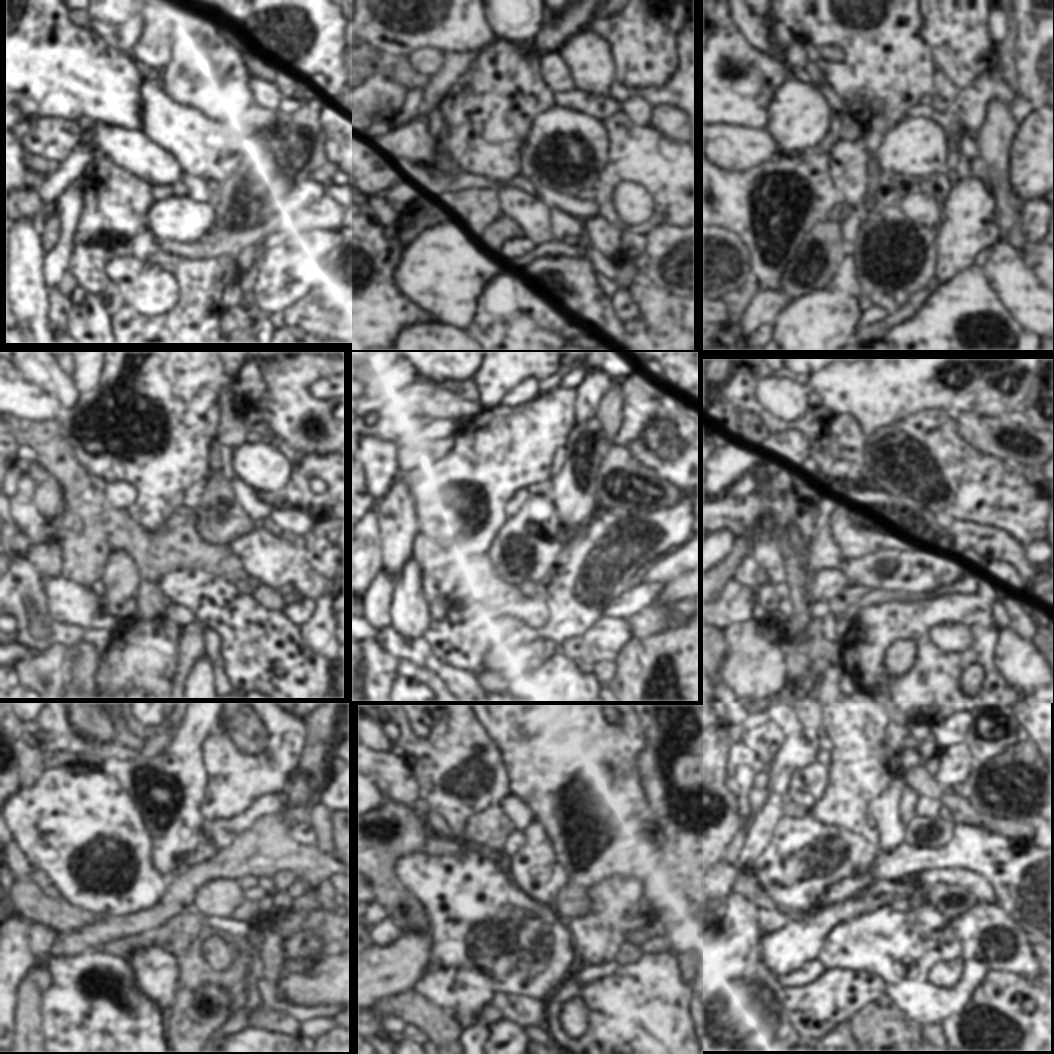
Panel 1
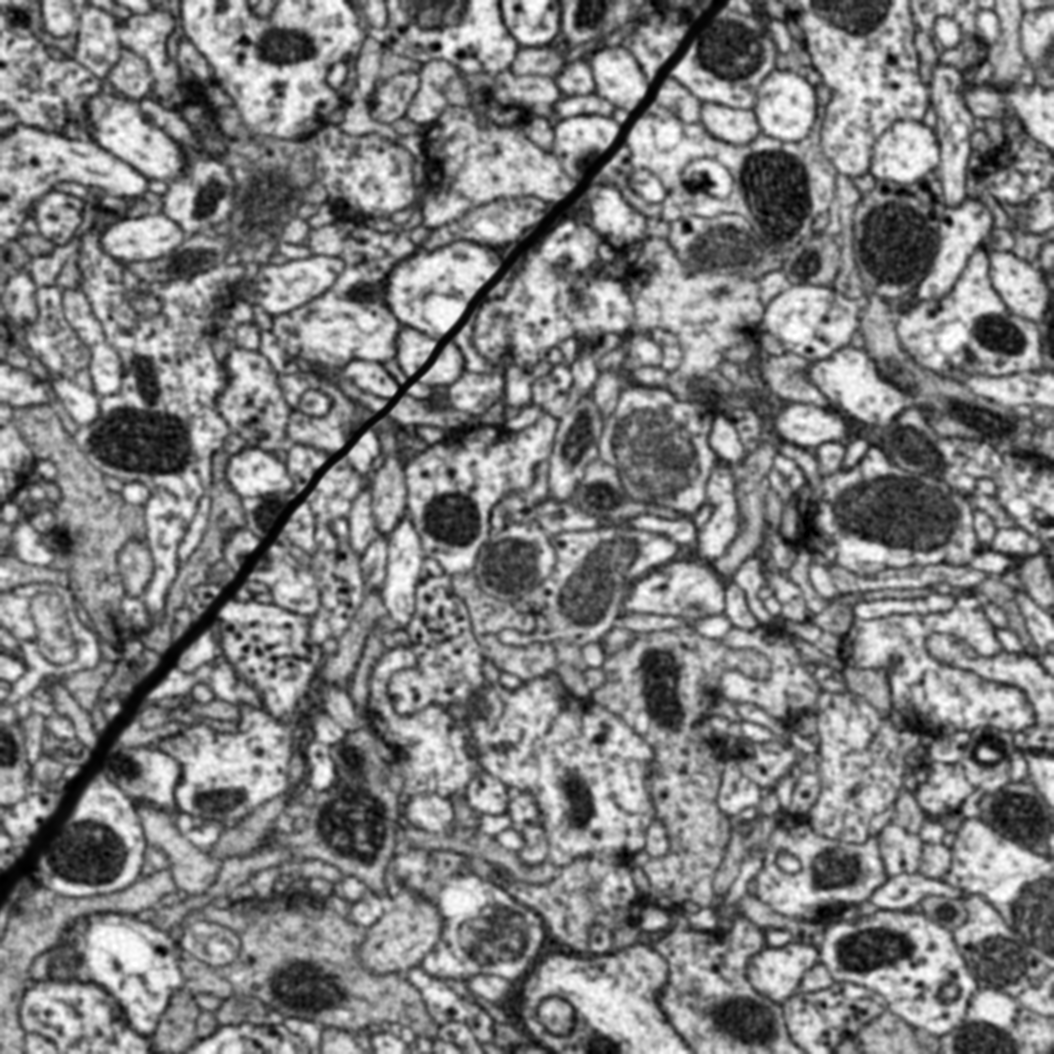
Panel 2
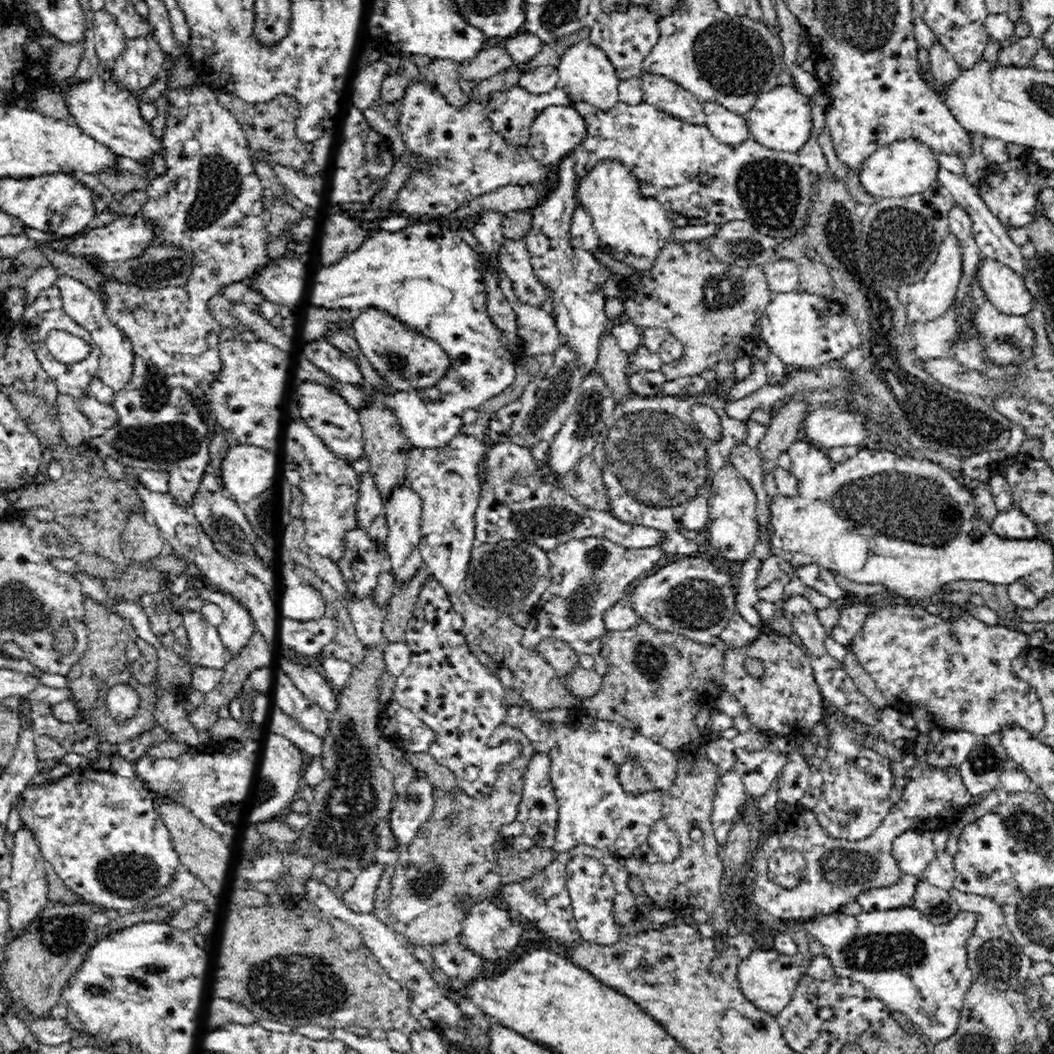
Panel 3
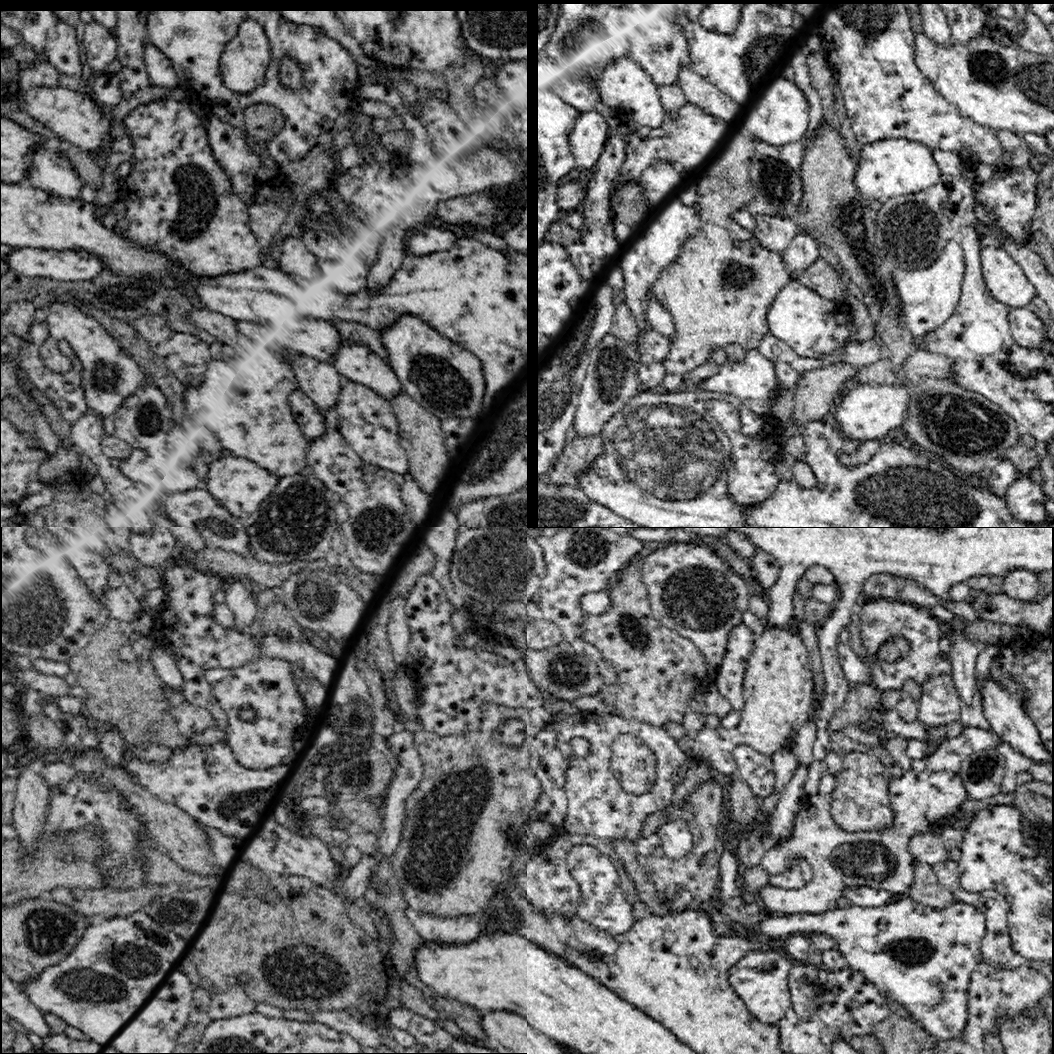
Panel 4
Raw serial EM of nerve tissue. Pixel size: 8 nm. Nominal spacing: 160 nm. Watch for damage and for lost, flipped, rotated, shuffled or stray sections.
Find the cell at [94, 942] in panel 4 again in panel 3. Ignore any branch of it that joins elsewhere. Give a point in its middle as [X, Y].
[149, 984]

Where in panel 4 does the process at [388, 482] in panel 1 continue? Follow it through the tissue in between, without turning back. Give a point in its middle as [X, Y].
[369, 425]

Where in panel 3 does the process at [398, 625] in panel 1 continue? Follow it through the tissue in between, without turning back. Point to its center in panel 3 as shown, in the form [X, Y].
[403, 515]

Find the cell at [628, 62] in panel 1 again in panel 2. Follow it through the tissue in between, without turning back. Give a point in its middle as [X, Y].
[667, 46]

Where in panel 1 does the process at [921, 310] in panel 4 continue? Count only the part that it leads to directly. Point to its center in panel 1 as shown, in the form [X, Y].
[970, 226]

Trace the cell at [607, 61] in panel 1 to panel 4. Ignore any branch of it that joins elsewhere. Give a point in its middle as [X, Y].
[630, 93]

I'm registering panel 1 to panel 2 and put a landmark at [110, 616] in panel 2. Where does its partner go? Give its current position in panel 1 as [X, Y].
[95, 602]

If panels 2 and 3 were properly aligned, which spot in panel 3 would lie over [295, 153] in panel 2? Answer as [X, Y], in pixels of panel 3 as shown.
[306, 149]

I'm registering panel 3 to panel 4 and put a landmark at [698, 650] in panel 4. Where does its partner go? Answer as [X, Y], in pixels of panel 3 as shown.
[697, 658]

